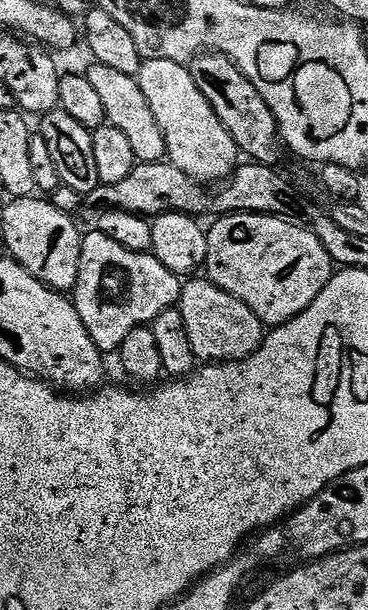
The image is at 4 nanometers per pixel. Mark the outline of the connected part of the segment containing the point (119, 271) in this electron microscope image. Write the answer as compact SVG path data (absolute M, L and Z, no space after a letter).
M99 231L85 232L80 242L82 263L78 263L78 283L70 300L101 353L115 354L135 328L151 326L162 311L179 306L181 278L162 267L151 252L130 251Z

